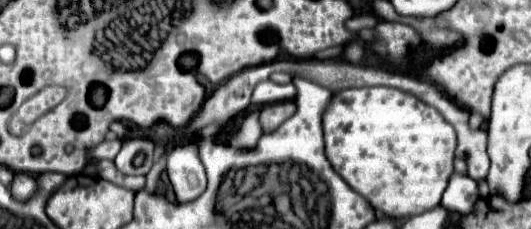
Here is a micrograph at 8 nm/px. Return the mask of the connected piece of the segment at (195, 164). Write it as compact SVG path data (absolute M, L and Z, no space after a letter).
M196 142L176 146L168 154L166 173L178 202L190 202L206 190L206 170L204 164L200 164Z

